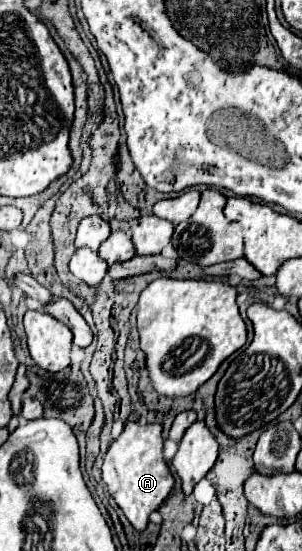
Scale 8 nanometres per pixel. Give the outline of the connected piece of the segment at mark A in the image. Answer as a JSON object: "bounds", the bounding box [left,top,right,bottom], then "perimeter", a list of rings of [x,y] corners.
{"bounds":[101,423,173,531],"perimeter":[[[125,423],[123,433],[109,445],[101,467],[109,495],[115,499],[123,515],[137,531],[143,531],[147,527],[151,511],[159,509],[159,505],[165,501],[165,497],[173,487],[173,477],[161,455],[163,451],[161,431],[163,429],[157,423],[151,425]]]}

